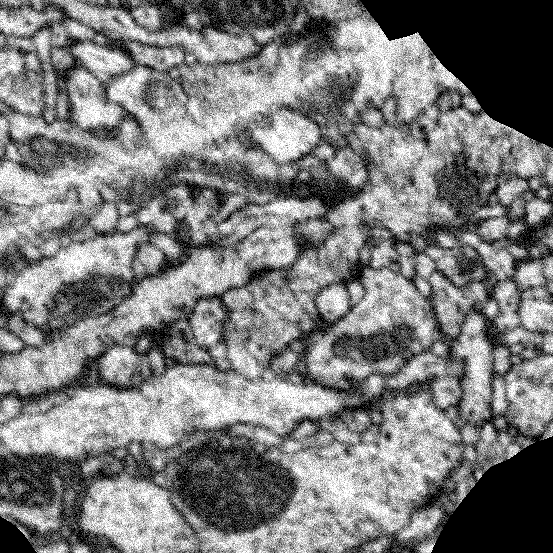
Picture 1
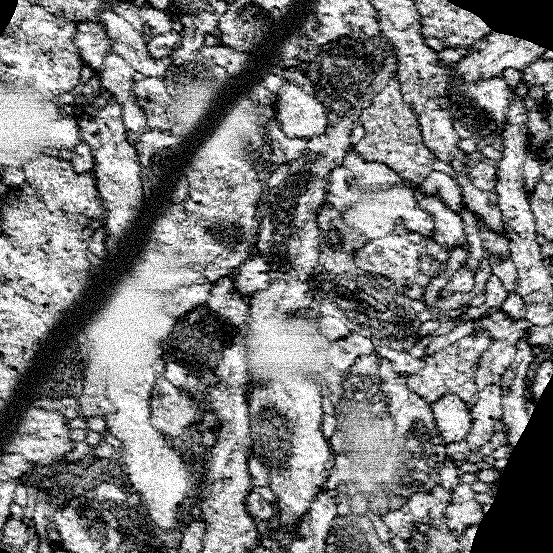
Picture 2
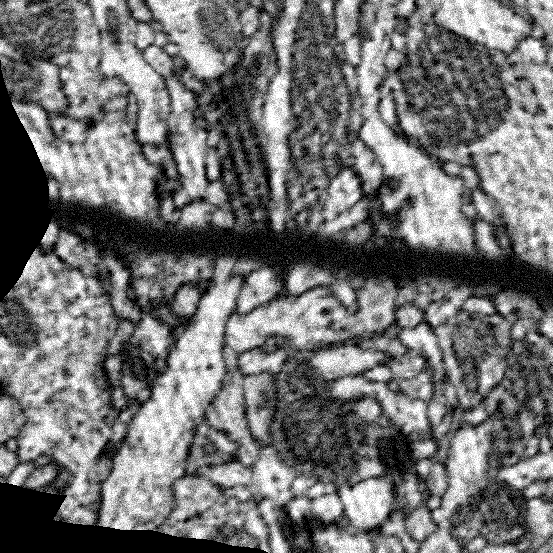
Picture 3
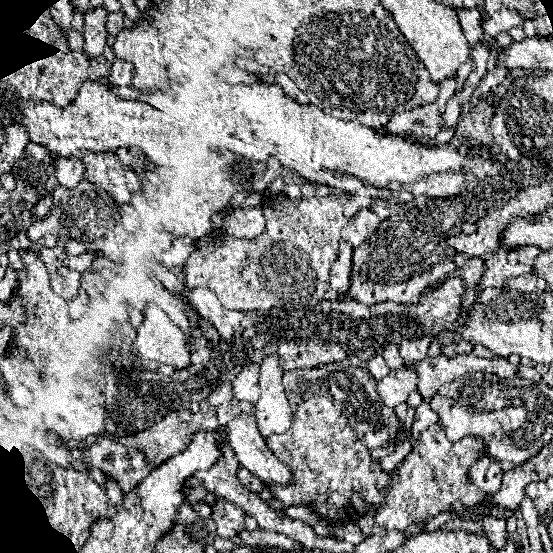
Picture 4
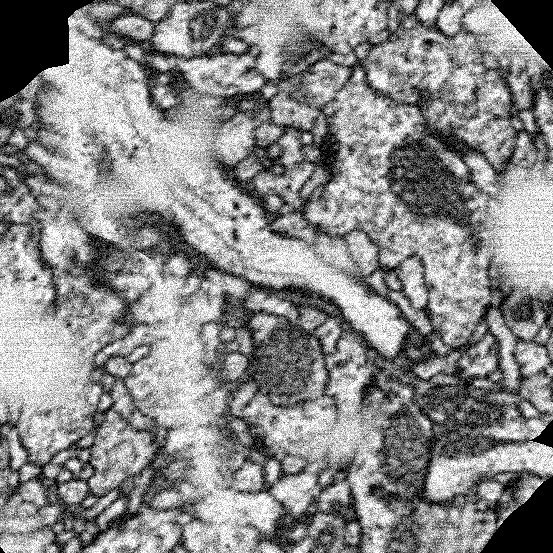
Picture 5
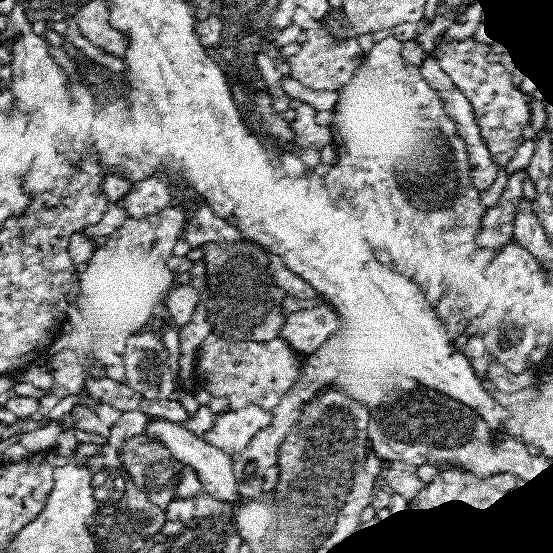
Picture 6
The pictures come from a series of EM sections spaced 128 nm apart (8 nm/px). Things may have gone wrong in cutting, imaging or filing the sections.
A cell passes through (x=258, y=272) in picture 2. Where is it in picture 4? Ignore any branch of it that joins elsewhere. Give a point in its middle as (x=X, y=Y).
(x=339, y=281)

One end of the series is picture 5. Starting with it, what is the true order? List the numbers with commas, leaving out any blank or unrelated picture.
5, 6, 3, 4, 2, 1

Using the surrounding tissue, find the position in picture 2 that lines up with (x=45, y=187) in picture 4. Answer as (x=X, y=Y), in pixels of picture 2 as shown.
(x=160, y=38)

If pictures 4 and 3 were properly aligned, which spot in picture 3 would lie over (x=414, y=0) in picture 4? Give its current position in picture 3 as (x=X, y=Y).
(x=495, y=8)

